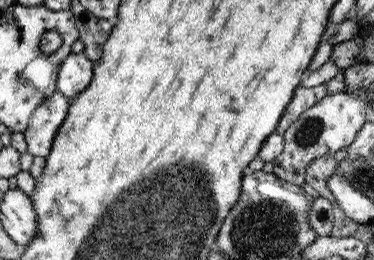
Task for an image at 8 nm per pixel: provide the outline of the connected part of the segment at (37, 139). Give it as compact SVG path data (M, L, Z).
M57 91L36 110L23 132L27 152L34 157L47 157L53 149L54 139L70 111L70 96Z

